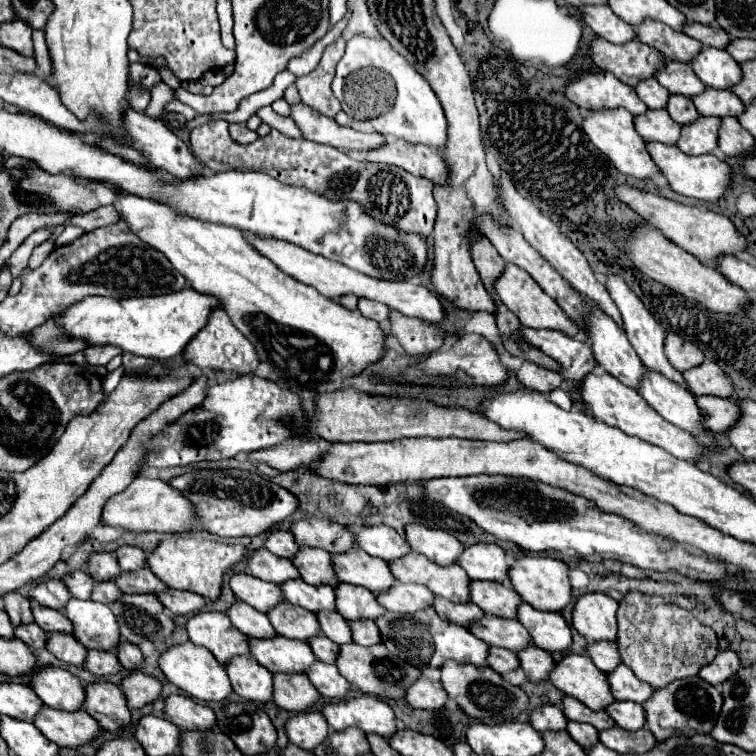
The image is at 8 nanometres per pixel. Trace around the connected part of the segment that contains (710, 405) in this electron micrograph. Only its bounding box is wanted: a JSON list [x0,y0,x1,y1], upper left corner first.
[696,395,740,433]

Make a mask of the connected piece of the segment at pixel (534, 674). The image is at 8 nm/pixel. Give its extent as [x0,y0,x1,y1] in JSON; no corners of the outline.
[518,645,556,683]

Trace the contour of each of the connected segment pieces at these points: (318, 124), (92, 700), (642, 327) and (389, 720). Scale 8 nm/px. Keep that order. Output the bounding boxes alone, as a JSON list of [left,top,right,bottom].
[[290,105,386,151],[84,683,132,733],[606,275,686,387],[322,695,398,739]]

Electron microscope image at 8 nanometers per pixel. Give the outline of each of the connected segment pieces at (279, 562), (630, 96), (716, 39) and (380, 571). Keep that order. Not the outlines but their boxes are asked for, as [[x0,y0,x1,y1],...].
[[248,549,300,585],[566,73,646,115],[684,23,732,49],[332,549,396,593]]

